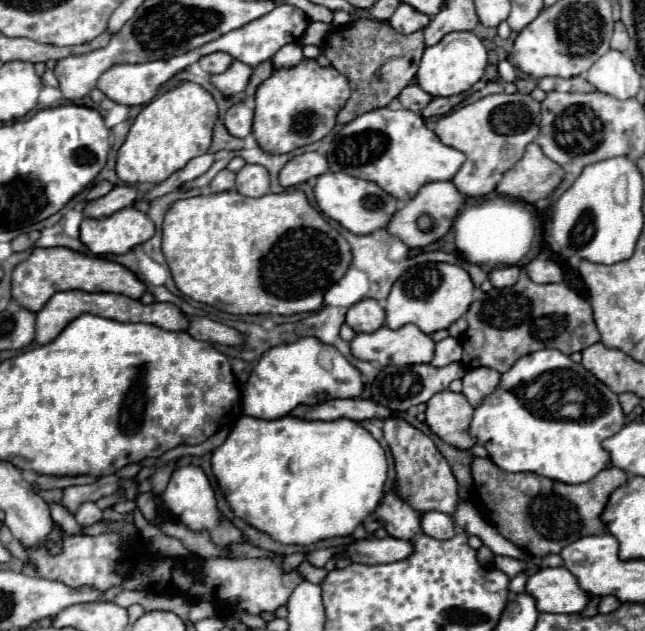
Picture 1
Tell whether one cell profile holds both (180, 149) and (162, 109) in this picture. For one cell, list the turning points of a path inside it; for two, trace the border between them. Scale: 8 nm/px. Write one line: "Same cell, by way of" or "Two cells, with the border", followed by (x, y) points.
Same cell, by way of (175, 129)

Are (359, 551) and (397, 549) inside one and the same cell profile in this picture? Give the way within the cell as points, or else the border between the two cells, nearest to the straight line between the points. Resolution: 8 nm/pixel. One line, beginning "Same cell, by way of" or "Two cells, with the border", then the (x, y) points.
Same cell, by way of (378, 548)

